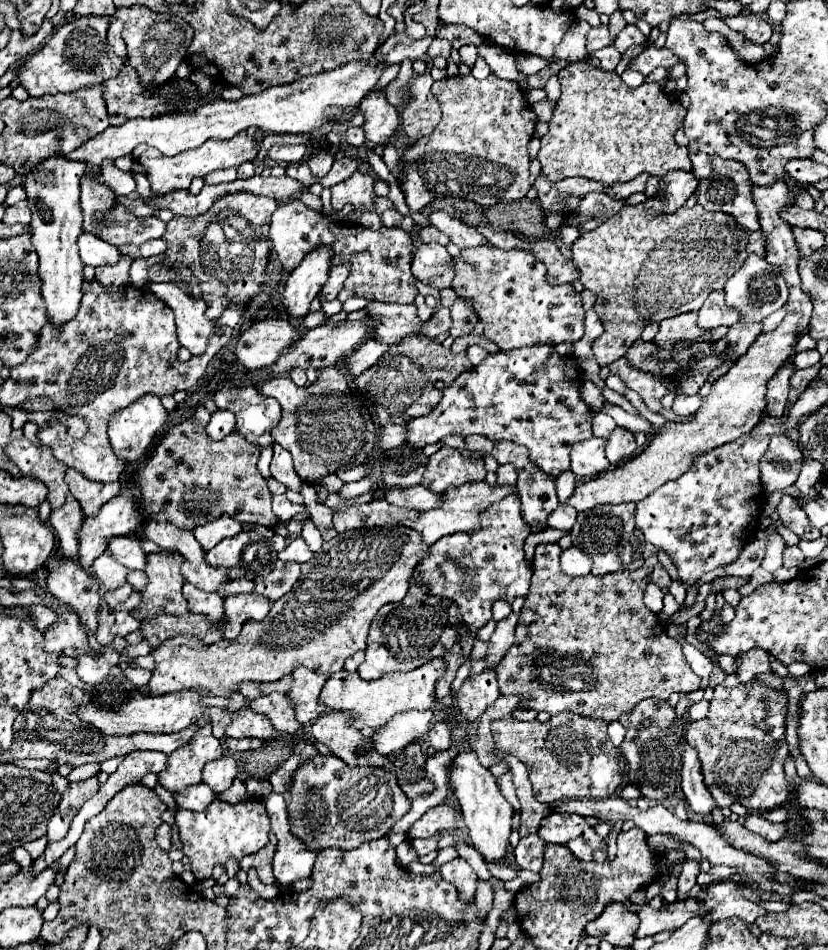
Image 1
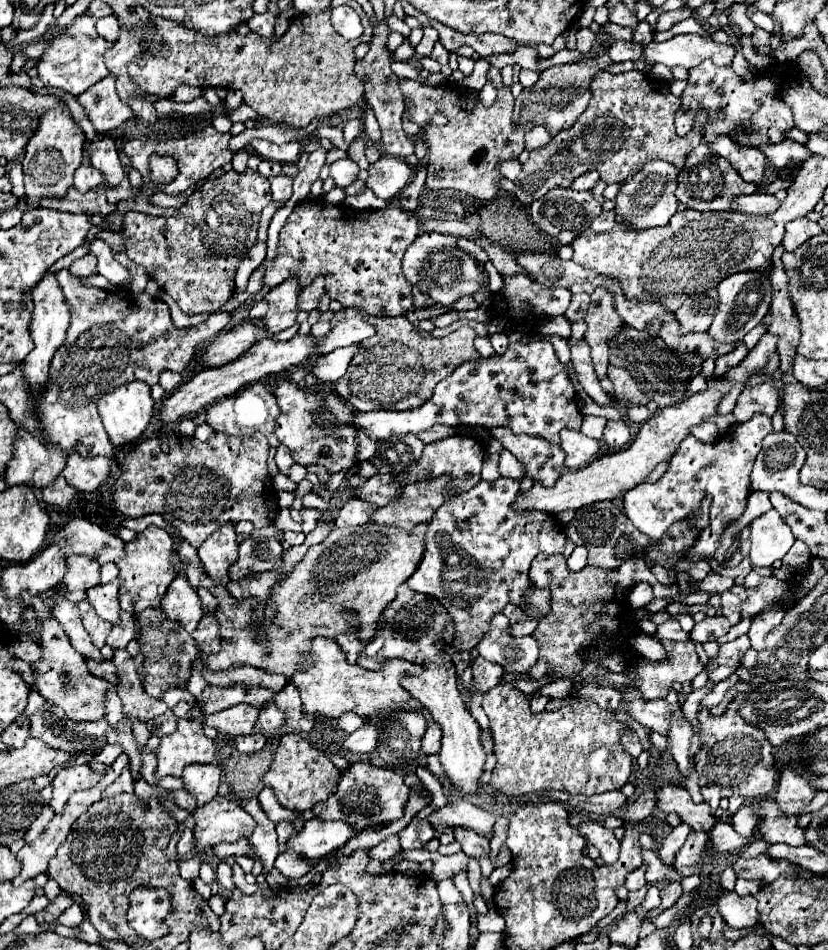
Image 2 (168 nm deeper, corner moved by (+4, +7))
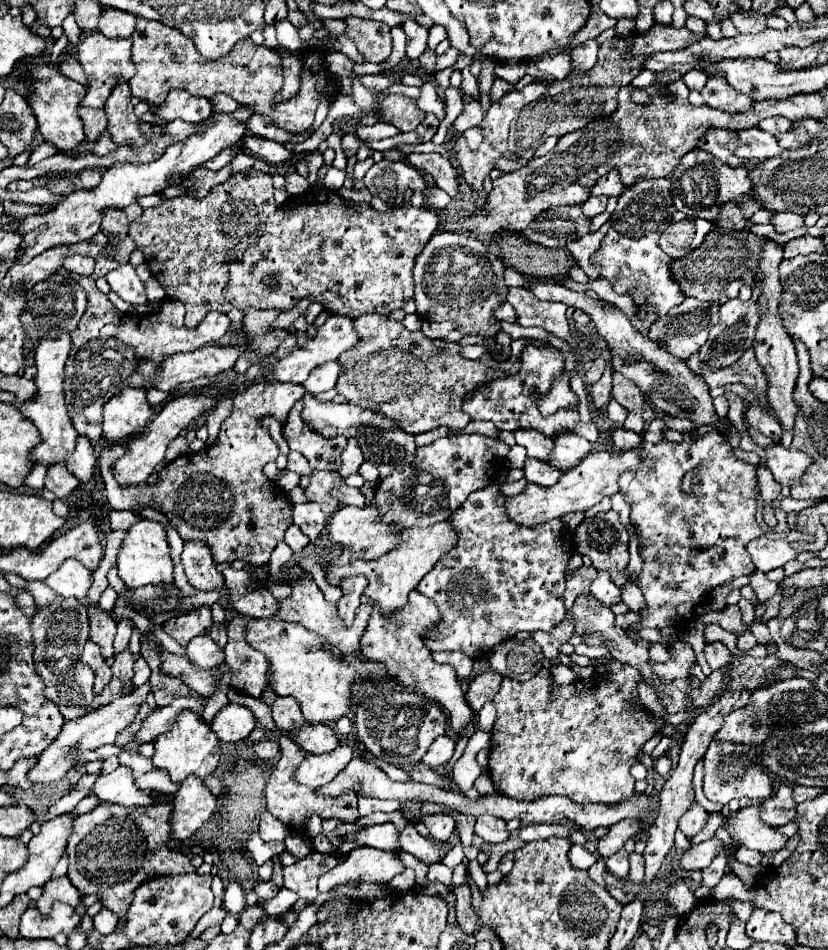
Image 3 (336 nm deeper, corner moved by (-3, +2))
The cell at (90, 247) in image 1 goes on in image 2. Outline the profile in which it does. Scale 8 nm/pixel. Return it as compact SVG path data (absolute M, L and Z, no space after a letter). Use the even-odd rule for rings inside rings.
M94 239L92 245L90 245L90 253L96 255L96 259L98 259L98 273L104 275L112 285L130 285L132 283L130 271L124 269L112 257L112 251L110 251L110 247L104 241Z

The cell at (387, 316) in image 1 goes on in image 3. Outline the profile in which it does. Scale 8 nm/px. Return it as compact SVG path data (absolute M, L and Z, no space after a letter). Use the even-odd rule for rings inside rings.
M333 314L317 332L315 338L311 338L305 346L297 346L291 354L287 354L285 358L281 358L275 368L273 368L273 376L279 382L295 382L295 384L303 384L309 376L309 372L329 360L337 360L343 352L347 352L349 348L353 348L357 344L359 336L357 330L353 328L353 320L347 316L337 316Z

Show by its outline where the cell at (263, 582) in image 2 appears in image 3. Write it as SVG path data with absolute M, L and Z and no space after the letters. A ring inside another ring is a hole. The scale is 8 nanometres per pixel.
M237 614L229 626L229 642L225 646L225 664L233 670L231 674L231 686L243 694L249 694L253 698L261 698L263 688L267 686L267 668L269 662L265 660L263 652L257 652L255 648L249 648L245 644L245 628L247 628L249 616Z

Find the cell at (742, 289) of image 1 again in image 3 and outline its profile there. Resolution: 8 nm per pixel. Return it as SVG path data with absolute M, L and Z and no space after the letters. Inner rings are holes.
M731 298L719 308L719 322L711 328L707 342L701 346L701 358L711 366L711 368L725 368L731 366L741 358L741 354L751 348L755 340L755 330L761 320L761 306L757 300L747 300L743 302L741 298Z

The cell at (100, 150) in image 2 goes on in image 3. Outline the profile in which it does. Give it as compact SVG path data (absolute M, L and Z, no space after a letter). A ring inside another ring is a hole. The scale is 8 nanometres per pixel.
M105 134L105 136L101 136L101 138L97 140L97 144L95 144L95 148L93 148L93 154L95 154L95 156L107 156L109 152L115 152L117 148L119 148L119 146L113 144L111 136Z

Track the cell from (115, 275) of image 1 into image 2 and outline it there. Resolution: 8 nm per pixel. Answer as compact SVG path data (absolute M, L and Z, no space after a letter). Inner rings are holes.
M84 255L80 259L76 259L72 265L70 265L70 273L76 275L76 277L90 277L96 273L96 259L94 255Z

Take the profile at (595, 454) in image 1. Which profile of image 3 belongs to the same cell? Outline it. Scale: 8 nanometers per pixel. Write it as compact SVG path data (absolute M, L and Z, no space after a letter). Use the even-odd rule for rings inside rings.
M573 432L561 434L555 438L555 450L551 454L549 464L555 466L557 470L569 470L577 466L587 454L593 452L593 444Z

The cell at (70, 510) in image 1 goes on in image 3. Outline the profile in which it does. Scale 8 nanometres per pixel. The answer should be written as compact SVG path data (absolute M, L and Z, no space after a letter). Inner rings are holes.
M53 464L53 468L47 470L45 488L51 490L57 498L65 500L77 486L79 486L79 480L69 474L65 464Z

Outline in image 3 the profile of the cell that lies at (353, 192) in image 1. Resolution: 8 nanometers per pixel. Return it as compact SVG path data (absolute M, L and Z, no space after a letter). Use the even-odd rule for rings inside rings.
M329 168L327 176L325 176L325 188L329 190L339 190L345 182L345 170L337 170L337 168Z

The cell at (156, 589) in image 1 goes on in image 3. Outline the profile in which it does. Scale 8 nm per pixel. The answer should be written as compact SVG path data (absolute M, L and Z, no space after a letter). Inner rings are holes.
M141 520L127 530L123 546L117 556L119 578L127 584L127 588L141 588L147 584L173 584L173 562L171 548L167 544L165 526L151 520Z

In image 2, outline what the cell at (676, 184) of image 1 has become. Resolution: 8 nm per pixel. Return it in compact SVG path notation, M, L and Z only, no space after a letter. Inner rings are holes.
M648 161L638 173L626 177L614 199L616 221L622 225L628 223L628 227L634 227L634 231L668 225L670 217L676 213L678 207L678 199L674 199L676 177L678 177L678 169L666 161Z

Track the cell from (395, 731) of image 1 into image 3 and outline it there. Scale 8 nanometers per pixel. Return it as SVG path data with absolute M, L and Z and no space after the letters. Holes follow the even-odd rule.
M339 746L333 752L313 756L309 754L305 762L297 768L295 780L309 786L309 788L321 788L323 784L329 784L355 756L353 746Z

